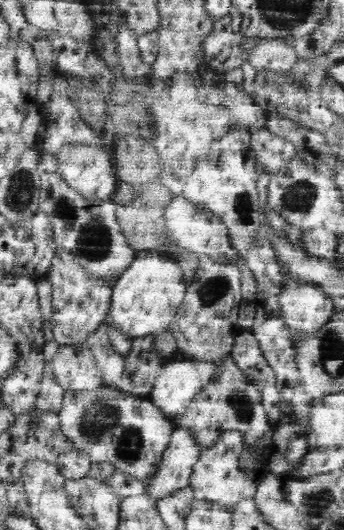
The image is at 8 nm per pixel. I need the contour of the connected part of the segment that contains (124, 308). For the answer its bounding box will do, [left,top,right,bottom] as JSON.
[110,250,186,339]

